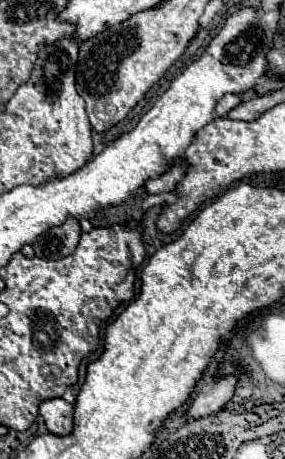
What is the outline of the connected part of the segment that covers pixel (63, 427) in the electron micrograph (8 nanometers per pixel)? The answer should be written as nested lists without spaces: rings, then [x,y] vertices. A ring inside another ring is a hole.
[[[54,397],[54,399],[46,399],[40,403],[40,415],[46,421],[48,431],[54,431],[56,435],[68,435],[70,427],[72,427],[72,413],[74,407],[64,401],[62,397]]]

